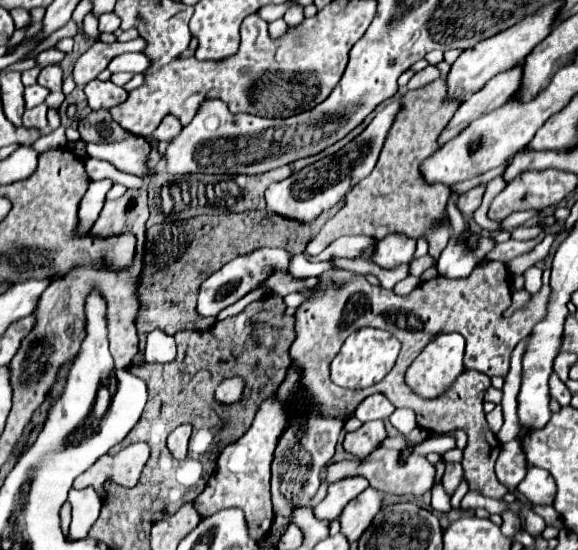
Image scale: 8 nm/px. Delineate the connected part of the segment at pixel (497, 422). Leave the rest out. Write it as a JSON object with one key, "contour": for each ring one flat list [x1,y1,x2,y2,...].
{"contour":[[495,406,495,410,491,414,487,414,487,422,489,422,489,428,497,434,499,428,503,426,503,412,501,412,501,406]]}

